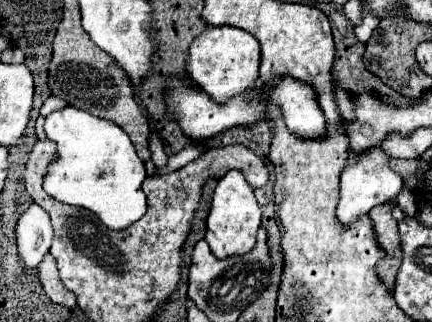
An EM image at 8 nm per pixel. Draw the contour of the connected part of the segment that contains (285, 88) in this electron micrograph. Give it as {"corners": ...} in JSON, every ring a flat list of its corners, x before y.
{"corners":[[281,78,271,98,281,108,283,120,293,134,303,138,321,138,325,134,325,116,311,86,293,78]]}

